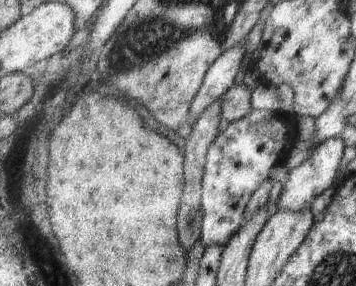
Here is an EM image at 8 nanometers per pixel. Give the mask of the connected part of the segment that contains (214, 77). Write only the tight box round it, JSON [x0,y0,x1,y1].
[189,44,244,124]

